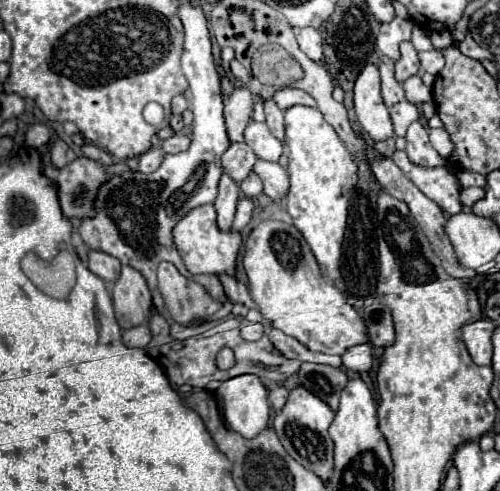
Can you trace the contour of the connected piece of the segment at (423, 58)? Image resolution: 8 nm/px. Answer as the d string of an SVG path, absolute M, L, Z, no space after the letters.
M419 51L419 61L421 61L421 69L431 75L437 75L445 65L445 59L439 51Z

